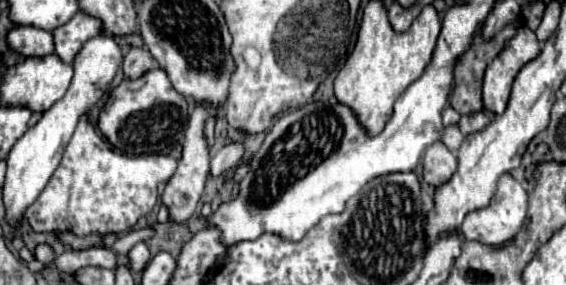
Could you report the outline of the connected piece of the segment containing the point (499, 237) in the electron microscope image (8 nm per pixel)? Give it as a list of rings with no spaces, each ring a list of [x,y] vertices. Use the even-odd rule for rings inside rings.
[[[503,174],[499,178],[497,184],[497,192],[491,200],[491,204],[487,208],[481,210],[473,210],[465,216],[461,232],[465,236],[465,240],[477,240],[481,244],[489,244],[489,246],[501,246],[505,242],[509,242],[523,226],[527,216],[527,192],[523,190],[521,182],[517,182],[511,174]]]

